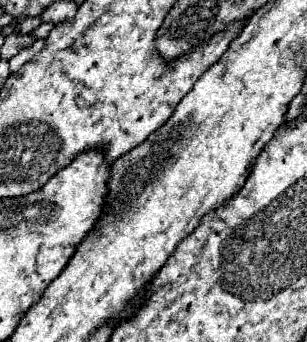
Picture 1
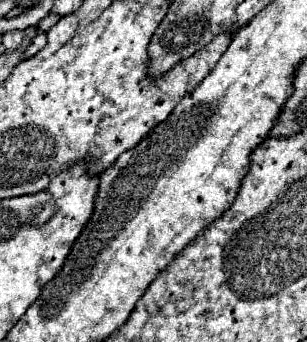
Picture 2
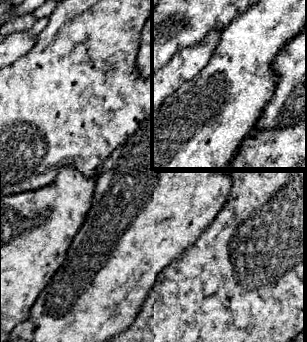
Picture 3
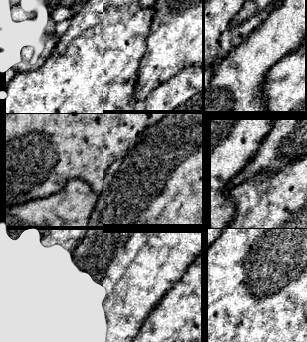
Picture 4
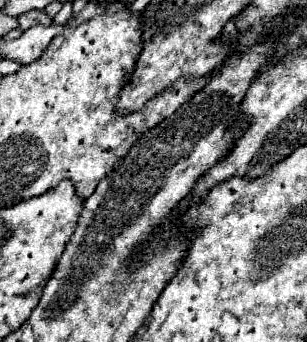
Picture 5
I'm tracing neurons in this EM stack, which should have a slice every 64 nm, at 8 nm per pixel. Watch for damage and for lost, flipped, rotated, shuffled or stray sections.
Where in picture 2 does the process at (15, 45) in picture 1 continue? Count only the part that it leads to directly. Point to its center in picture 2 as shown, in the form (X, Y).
(14, 40)

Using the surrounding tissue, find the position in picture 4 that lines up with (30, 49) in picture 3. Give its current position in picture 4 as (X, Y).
(45, 58)

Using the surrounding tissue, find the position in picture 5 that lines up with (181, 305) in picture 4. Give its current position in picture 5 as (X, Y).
(181, 297)

